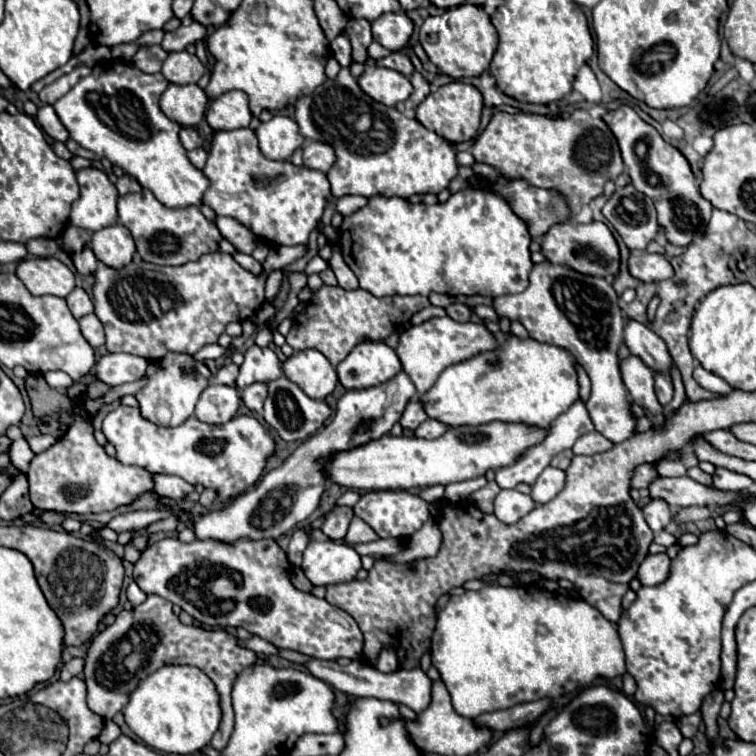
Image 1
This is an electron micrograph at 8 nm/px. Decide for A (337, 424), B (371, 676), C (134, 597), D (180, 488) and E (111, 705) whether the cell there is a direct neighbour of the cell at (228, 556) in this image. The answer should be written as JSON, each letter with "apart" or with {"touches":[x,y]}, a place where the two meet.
{"A":{"touches":[236,541]},"B":{"touches":[325,659]},"C":{"touches":[140,588]},"D":"apart","E":{"touches":[214,627]}}

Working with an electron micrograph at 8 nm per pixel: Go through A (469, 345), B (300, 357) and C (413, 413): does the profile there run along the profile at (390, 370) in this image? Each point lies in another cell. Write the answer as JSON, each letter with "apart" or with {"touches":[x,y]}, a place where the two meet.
{"A":{"touches":[399,360]},"B":{"touches":[336,375]},"C":"apart"}

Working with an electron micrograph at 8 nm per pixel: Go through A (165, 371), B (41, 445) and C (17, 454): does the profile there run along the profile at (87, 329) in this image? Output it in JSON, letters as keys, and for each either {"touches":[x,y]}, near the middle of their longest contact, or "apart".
{"A":"apart","B":"apart","C":"apart"}

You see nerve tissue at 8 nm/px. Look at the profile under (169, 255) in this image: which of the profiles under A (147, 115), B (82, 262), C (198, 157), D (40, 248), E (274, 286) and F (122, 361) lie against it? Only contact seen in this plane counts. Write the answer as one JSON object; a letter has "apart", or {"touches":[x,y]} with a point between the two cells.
{"A":{"touches":[164,204]},"B":"apart","C":"apart","D":"apart","E":"apart","F":"apart"}

